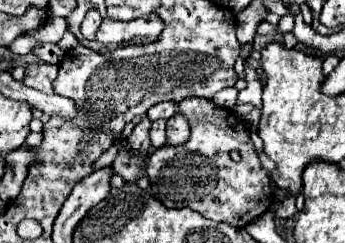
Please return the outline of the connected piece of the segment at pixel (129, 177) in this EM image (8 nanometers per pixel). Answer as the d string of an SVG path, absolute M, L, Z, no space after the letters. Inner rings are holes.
M113 137L113 145L119 145L123 143L123 147L119 149L117 157L113 159L113 173L121 175L127 183L137 183L137 179L145 177L147 171L145 171L145 163L147 163L147 157L137 153L137 151L131 151L129 149L129 141L125 137Z

